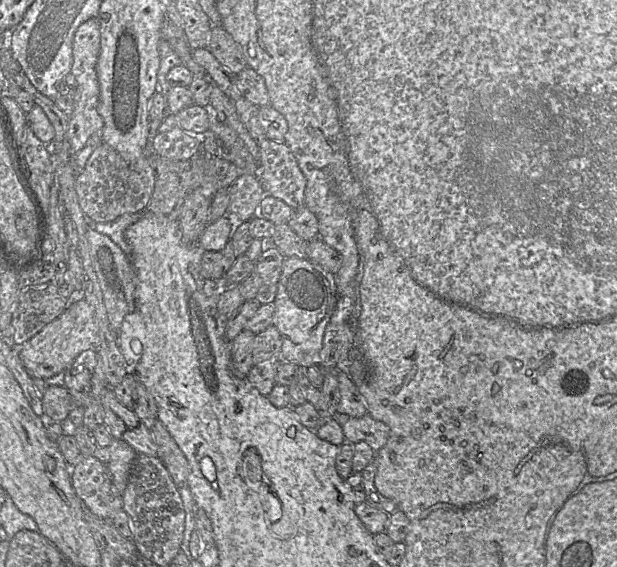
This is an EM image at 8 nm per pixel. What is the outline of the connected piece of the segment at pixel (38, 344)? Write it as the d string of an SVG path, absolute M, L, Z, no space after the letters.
M83 287L64 312L45 325L36 335L20 346L19 357L32 378L48 379L71 366L76 357L88 349L99 349L100 336L94 308L84 299Z

